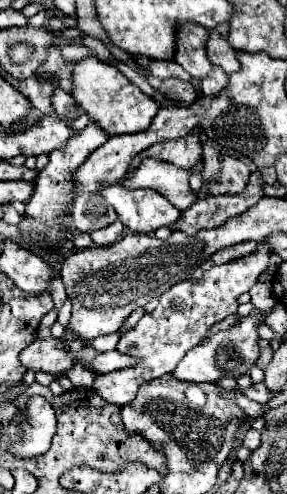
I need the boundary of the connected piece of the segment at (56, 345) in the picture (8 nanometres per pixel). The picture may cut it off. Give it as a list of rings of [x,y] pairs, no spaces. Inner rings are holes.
[[[58,338],[34,340],[20,352],[20,362],[28,370],[48,374],[60,374],[74,364],[74,360],[70,360],[70,356],[66,354],[62,340]]]

